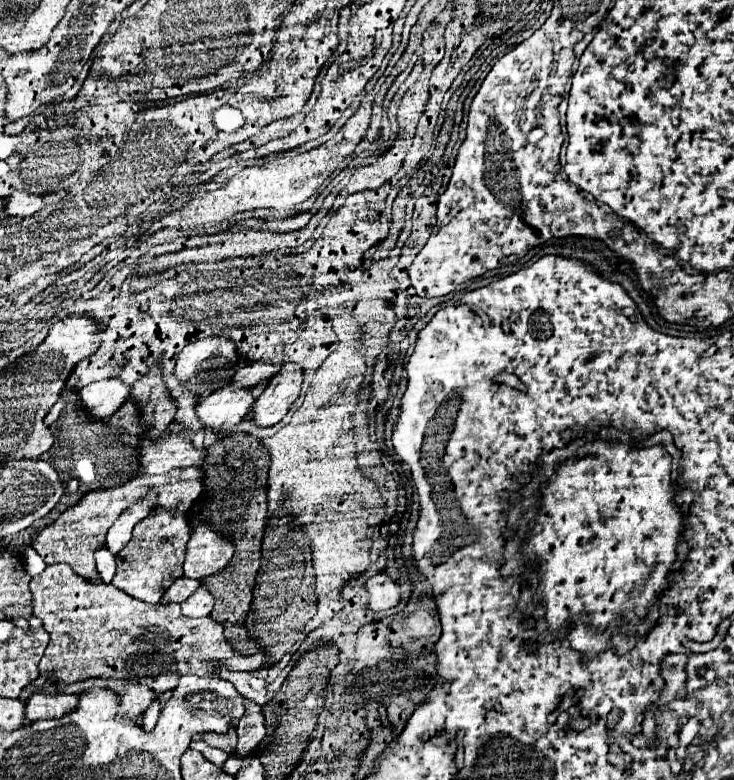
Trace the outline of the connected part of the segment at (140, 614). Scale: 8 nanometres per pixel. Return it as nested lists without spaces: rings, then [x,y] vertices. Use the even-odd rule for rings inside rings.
[[[64,563],[48,565],[40,575],[32,577],[30,593],[32,593],[32,613],[38,619],[42,619],[44,629],[50,635],[50,643],[40,661],[40,675],[52,679],[58,691],[62,691],[70,683],[96,677],[96,679],[138,681],[138,685],[146,685],[154,689],[158,695],[162,695],[164,691],[174,689],[178,685],[178,677],[182,675],[194,673],[202,677],[214,677],[214,663],[222,663],[228,669],[236,671],[256,671],[264,667],[262,651],[250,657],[236,653],[226,643],[222,625],[216,623],[212,617],[190,619],[182,615],[178,603],[150,605],[138,601],[114,585],[86,581],[86,577],[74,573],[70,565]]]

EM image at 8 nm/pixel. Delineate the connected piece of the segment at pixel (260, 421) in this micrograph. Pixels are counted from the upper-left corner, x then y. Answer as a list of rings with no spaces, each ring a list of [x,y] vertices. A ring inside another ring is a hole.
[[[292,363],[282,365],[280,373],[276,373],[268,381],[268,387],[254,401],[252,405],[254,413],[250,413],[248,419],[260,427],[280,423],[282,417],[288,413],[290,405],[294,403],[294,399],[298,397],[300,385],[302,385],[302,371]]]

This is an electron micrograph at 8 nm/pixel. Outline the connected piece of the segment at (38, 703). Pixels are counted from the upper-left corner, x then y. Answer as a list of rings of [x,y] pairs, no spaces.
[[[36,693],[26,701],[26,717],[30,723],[38,719],[58,719],[78,707],[78,695]]]

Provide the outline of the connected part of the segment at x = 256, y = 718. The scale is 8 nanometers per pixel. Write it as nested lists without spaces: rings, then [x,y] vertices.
[[[244,699],[246,703],[246,713],[238,719],[236,723],[236,733],[238,733],[238,745],[236,753],[240,757],[248,755],[262,739],[264,739],[264,717],[262,717],[262,707],[256,705],[250,699]]]

